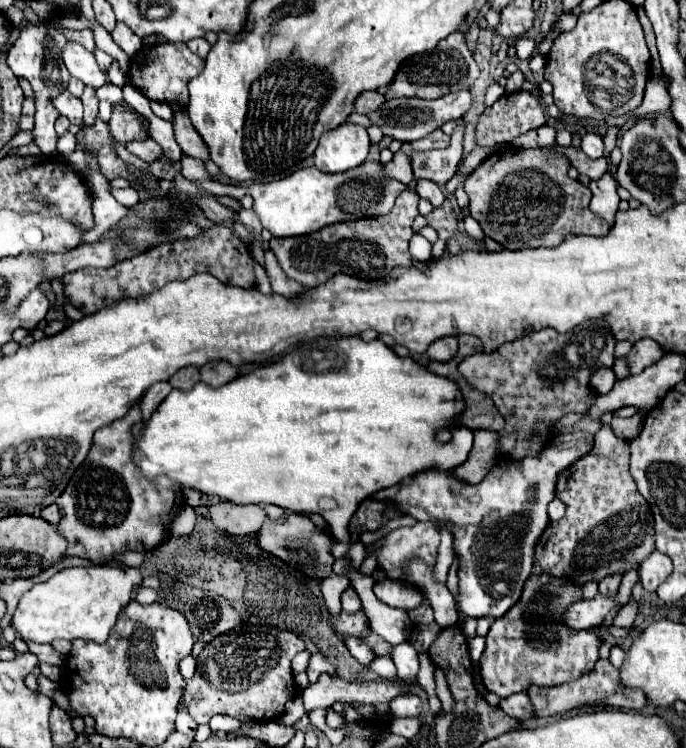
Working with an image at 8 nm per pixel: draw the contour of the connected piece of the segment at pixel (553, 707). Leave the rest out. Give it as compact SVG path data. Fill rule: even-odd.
M598 660L596 666L592 668L592 672L578 678L578 680L558 684L558 686L530 686L526 694L530 698L530 704L534 706L536 718L548 718L548 716L564 714L564 712L578 708L578 706L606 706L606 708L632 710L632 712L638 712L646 706L644 692L624 690L620 686L620 680L618 680L618 668L614 668L608 660Z

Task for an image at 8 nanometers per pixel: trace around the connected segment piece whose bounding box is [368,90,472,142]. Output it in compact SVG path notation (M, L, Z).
M468 90L446 94L446 96L436 98L436 100L396 98L396 100L386 100L384 106L370 112L368 118L372 120L372 124L378 124L384 134L388 134L388 136L392 136L396 140L402 140L402 142L412 142L412 140L418 140L418 138L434 132L436 128L440 128L448 120L462 118L470 108L470 100L472 100L472 96L470 96Z

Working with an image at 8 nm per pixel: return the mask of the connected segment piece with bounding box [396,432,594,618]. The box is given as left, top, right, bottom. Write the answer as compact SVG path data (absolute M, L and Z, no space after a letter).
M577 432L555 435L546 448L540 452L538 458L524 458L520 462L512 460L498 460L498 464L486 474L482 484L458 484L452 472L446 470L426 470L408 482L402 484L400 492L396 494L396 504L404 514L414 516L416 520L430 520L440 526L448 526L454 536L454 552L458 554L458 602L460 612L464 616L476 618L500 618L512 608L520 594L522 586L532 574L534 564L534 544L538 536L544 532L548 524L546 508L550 500L554 500L554 488L558 474L568 468L574 460L586 456L594 444L594 436L589 432Z

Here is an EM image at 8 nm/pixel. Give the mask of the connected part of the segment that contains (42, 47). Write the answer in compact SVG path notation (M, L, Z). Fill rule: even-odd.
M28 24L18 40L10 46L8 50L8 66L16 76L22 76L30 82L34 96L36 96L36 124L34 124L34 144L42 150L42 154L56 154L56 142L58 134L54 130L54 122L58 118L58 110L52 104L52 98L62 94L68 88L70 74L66 66L62 64L62 48L68 40L62 36L60 30L56 28L46 28L46 26L34 26Z

